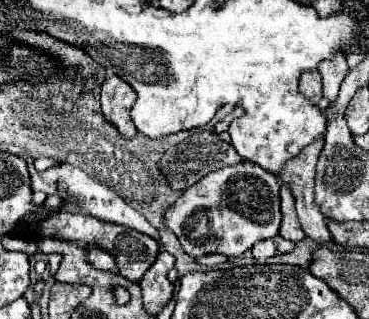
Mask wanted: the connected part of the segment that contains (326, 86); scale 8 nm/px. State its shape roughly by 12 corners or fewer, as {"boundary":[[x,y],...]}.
{"boundary":[[343,53],[319,63],[327,109],[339,95],[347,67]]}

